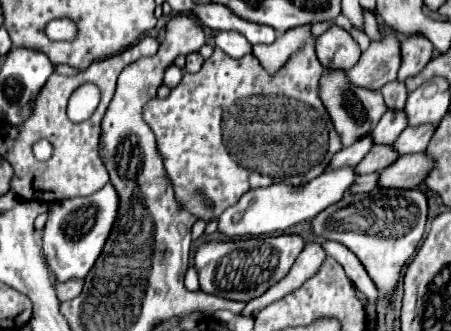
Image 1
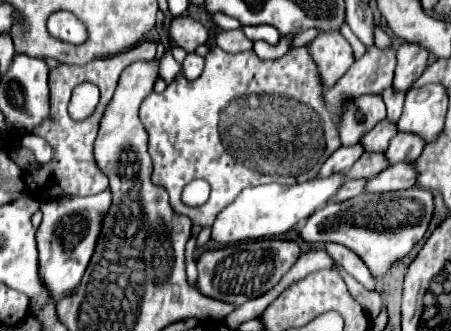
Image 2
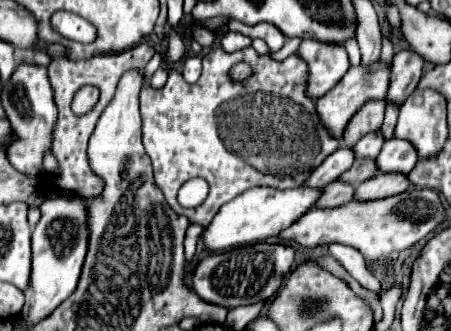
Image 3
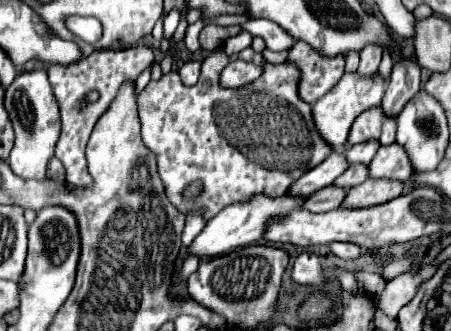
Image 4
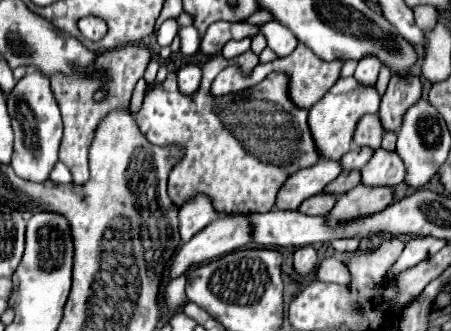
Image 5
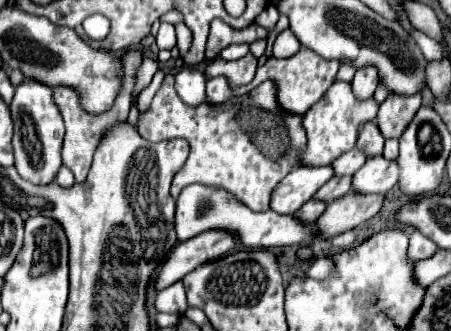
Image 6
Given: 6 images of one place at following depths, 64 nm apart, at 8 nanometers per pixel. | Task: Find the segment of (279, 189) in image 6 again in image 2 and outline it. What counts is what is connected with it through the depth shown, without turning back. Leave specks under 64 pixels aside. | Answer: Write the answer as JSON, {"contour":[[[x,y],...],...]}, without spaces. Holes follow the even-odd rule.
{"contour":[[[360,144],[356,146],[342,146],[338,148],[326,162],[324,166],[320,168],[320,174],[318,176],[330,176],[332,172],[348,172],[352,168],[352,164],[364,154],[364,148],[360,148]]]}

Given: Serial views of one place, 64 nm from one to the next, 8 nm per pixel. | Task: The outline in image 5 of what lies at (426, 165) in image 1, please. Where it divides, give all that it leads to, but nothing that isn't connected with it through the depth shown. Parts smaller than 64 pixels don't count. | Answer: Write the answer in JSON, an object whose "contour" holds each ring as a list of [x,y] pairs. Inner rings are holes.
{"contour":[[[358,184],[332,208],[328,214],[332,220],[352,220],[358,216],[366,216],[372,212],[380,212],[394,200],[394,188],[364,188],[364,184]]]}

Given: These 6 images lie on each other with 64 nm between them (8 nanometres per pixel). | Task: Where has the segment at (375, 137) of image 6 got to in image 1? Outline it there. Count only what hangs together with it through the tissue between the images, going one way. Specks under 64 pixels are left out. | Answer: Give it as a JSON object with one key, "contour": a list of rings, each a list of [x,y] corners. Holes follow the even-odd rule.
{"contour":[[[328,72],[320,76],[320,98],[330,114],[330,120],[342,140],[342,146],[354,144],[358,138],[366,136],[372,132],[372,128],[378,124],[382,114],[388,110],[380,92],[378,90],[368,90],[368,88],[356,88],[346,72]]]}

